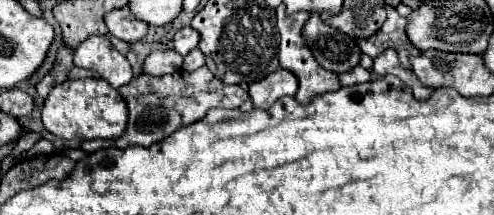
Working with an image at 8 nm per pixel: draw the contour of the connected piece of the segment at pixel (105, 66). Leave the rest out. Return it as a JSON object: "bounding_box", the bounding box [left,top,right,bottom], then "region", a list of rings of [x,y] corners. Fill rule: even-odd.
{"bounding_box":[74,36,132,88],"region":[[[90,36],[74,50],[74,64],[98,72],[114,88],[120,88],[132,80],[132,66],[124,54],[120,54],[108,36]]]}

